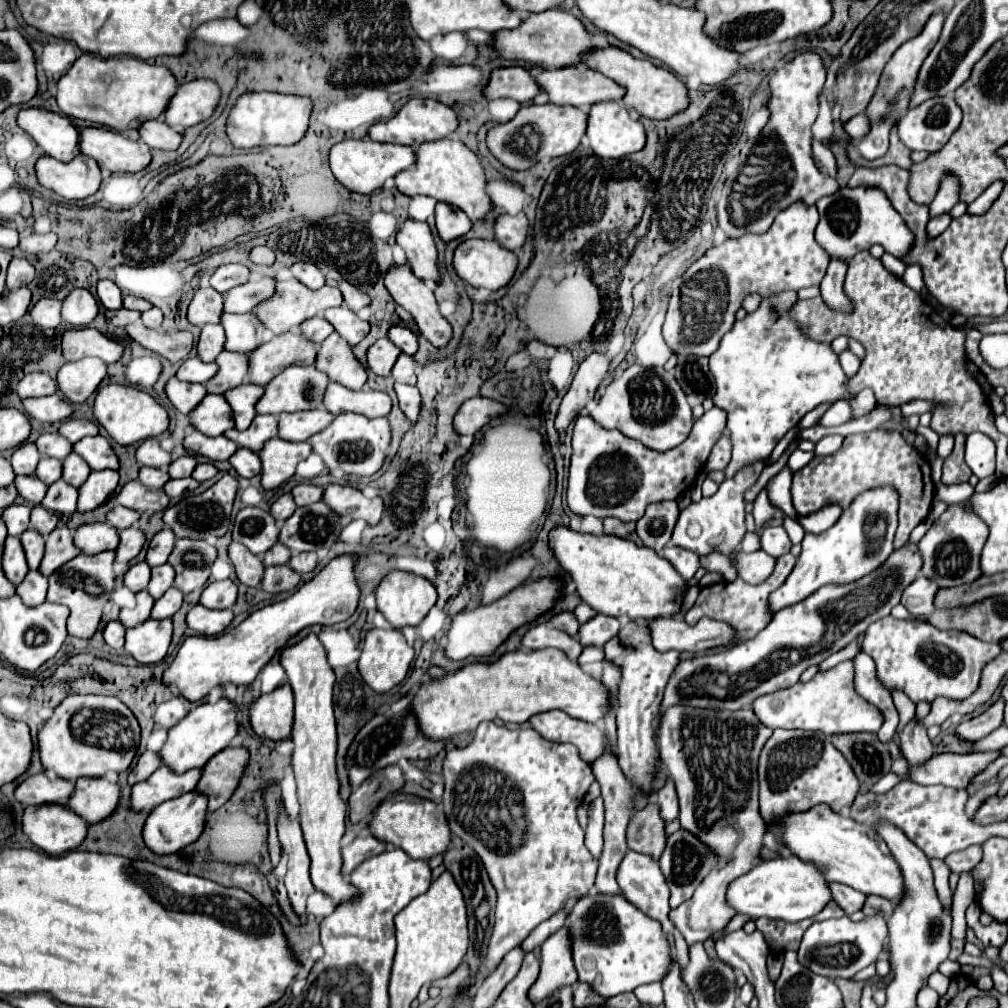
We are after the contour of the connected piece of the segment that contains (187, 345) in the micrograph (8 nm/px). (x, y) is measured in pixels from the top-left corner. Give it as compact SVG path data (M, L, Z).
M132 323L126 327L126 333L132 341L142 345L144 349L150 349L158 353L160 357L168 359L170 363L184 361L194 345L194 337L190 331L178 331L178 333L158 333L154 329L144 327L142 323Z

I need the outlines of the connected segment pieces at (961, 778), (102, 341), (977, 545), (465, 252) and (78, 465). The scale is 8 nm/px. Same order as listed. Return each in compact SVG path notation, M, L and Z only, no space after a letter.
M990 751L990 753L938 753L926 765L910 767L910 779L920 785L946 785L946 787L962 789L962 787L968 787L970 779L996 757L998 757L996 751Z
M92 327L68 329L62 335L62 355L66 361L98 357L104 363L116 363L122 355L122 345Z
M964 503L950 505L944 515L932 523L926 535L918 541L918 551L922 555L920 573L932 579L940 587L960 587L974 583L984 573L980 571L980 551L988 537L988 525L980 521L974 513L964 511Z
M468 239L454 249L452 267L472 287L496 291L510 283L518 259L512 251L488 239Z
M70 453L64 459L64 463L62 463L62 479L66 483L70 483L72 487L80 487L86 481L88 475L90 475L90 467L80 455Z

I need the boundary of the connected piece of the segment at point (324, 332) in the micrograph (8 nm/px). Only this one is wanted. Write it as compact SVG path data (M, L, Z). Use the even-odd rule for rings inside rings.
M312 317L300 325L300 333L314 343L322 343L332 331L332 325L322 317Z

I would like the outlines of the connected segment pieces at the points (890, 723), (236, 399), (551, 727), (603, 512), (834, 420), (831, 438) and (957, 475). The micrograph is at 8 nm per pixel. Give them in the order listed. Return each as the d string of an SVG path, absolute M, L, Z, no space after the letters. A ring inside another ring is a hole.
M860 651L854 657L854 663L856 663L856 691L868 703L874 703L884 713L884 725L878 731L878 739L884 745L888 745L892 741L892 735L894 735L896 725L898 725L898 711L896 711L896 707L892 703L892 695L876 679L874 661L864 651Z
M242 383L240 387L234 387L232 391L224 393L228 405L232 407L236 429L244 431L252 423L252 419L256 415L254 405L262 397L262 393L264 393L264 387L252 385L252 383Z
M546 711L544 715L534 715L530 725L548 741L576 745L586 763L592 763L604 751L604 729L600 723L584 723L564 711Z
M712 407L694 421L688 438L672 451L652 451L620 431L606 431L592 417L576 417L572 429L572 457L568 479L568 507L576 515L618 517L620 521L638 521L654 501L676 499L688 491L704 467L712 447L726 429L726 415Z
M836 401L836 403L822 415L822 419L818 421L818 425L824 425L824 427L842 425L842 423L846 423L846 421L850 419L850 415L852 415L852 411L850 411L848 403L846 403L846 401Z
M826 435L826 437L822 437L816 443L816 449L814 449L816 457L826 457L826 455L836 453L836 449L842 445L842 441L844 441L842 435Z
M956 433L954 435L956 445L952 455L944 461L942 467L942 483L952 485L952 483L964 483L972 477L972 469L966 465L964 461L964 445L966 445L966 435L964 433Z

